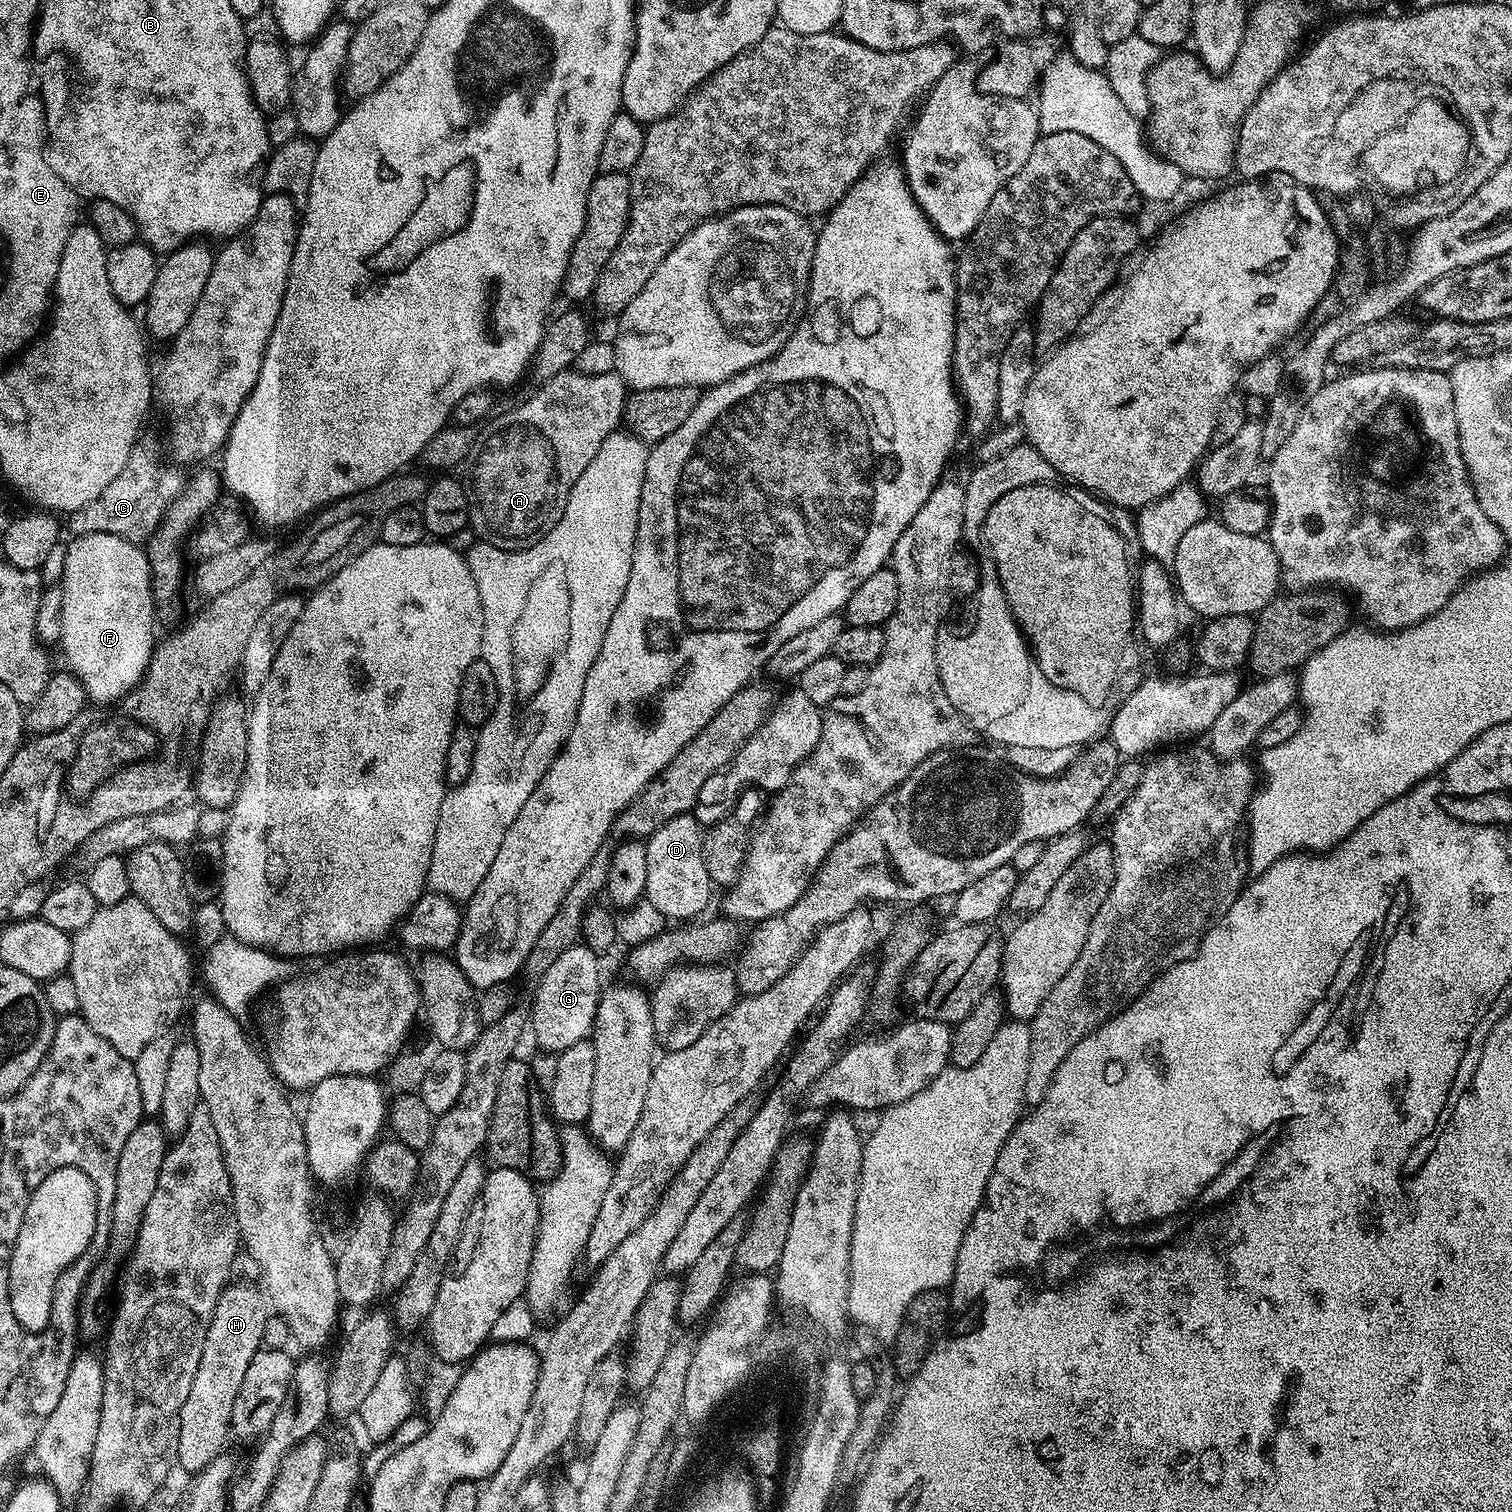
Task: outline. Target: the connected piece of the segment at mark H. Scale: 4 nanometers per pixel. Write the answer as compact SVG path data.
M229 1283L221 1292L216 1302L210 1326L206 1330L206 1338L202 1346L202 1358L198 1362L198 1370L194 1374L194 1382L190 1382L190 1394L186 1394L186 1402L182 1402L180 1411L180 1441L178 1442L178 1464L182 1469L199 1474L206 1465L214 1462L214 1458L225 1451L224 1439L229 1439L232 1423L230 1414L234 1410L234 1398L238 1396L238 1386L242 1386L242 1377L250 1367L250 1358L259 1352L264 1342L266 1322L270 1309L264 1299L264 1293L255 1283Z

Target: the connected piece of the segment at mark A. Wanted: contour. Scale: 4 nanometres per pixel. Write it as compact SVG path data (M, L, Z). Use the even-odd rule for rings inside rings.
M569 370L560 373L560 375L554 378L543 381L537 388L540 389L538 389L529 400L522 401L517 408L512 408L509 412L502 413L501 416L493 415L491 419L483 425L485 428L482 429L480 433L478 431L475 433L470 449L472 477L466 480L466 511L468 513L468 522L471 531L476 531L475 539L477 541L489 544L495 548L501 548L504 552L524 552L527 548L533 548L536 544L539 544L541 540L545 540L546 537L550 535L554 530L554 526L562 518L564 507L570 498L570 490L574 486L574 482L578 482L582 470L586 470L586 466L590 466L590 462L594 462L594 454L598 454L598 446L602 446L602 442L606 442L606 438L613 435L613 433L619 429L616 427L621 427L622 424L624 401L626 399L626 385L624 381L616 375L615 371L598 374L597 376L583 376L578 371Z

